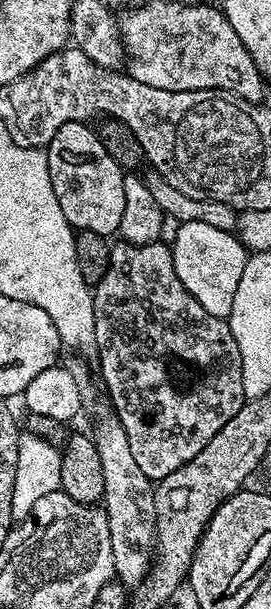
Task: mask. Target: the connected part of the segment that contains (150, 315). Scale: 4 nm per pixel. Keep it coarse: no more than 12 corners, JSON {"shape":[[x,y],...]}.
{"shape":[[173,250],[92,290],[112,412],[156,483],[246,403],[239,343]]}

